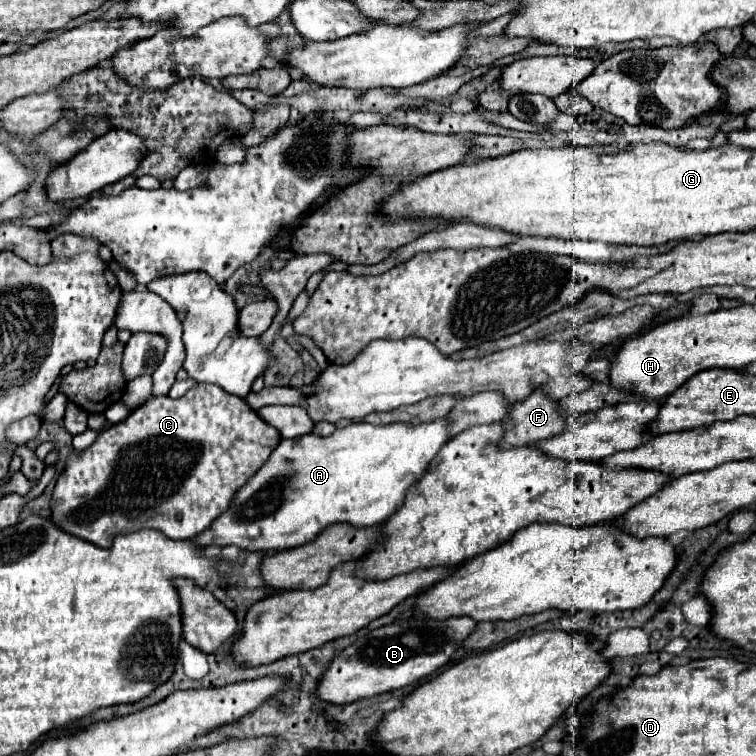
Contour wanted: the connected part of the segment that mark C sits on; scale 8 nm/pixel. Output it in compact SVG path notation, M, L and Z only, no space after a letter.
M198 384L194 386L186 396L182 398L168 398L168 396L156 396L156 398L148 398L144 404L140 404L136 410L132 410L128 414L126 420L114 424L110 430L102 432L96 442L86 448L84 452L72 452L68 462L66 462L66 470L60 474L54 494L52 494L52 520L54 524L58 524L62 530L66 530L68 534L74 534L82 540L88 540L96 546L108 548L112 544L112 538L118 534L126 534L126 532L136 532L142 528L156 528L162 530L168 538L172 540L186 540L186 538L194 538L200 532L204 532L206 528L210 528L210 524L224 512L228 510L230 502L234 500L236 492L250 480L250 476L254 472L258 472L262 468L262 464L268 460L270 452L280 444L280 434L274 426L270 426L268 422L264 422L262 418L258 418L258 414L246 404L244 398L232 396L226 390L214 386L214 384Z

